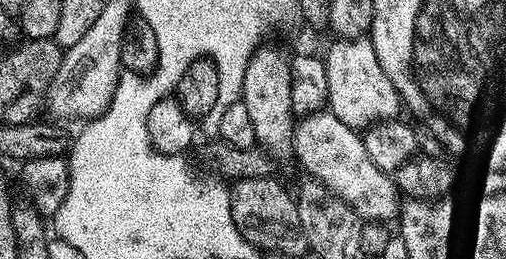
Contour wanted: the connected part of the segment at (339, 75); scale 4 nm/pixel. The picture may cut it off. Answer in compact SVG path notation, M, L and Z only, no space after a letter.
M339 38L324 54L326 72L328 73L328 109L344 125L355 129L365 129L371 123L381 123L388 119L399 118L400 100L392 81L380 69L380 60L376 57L374 46L369 38Z

